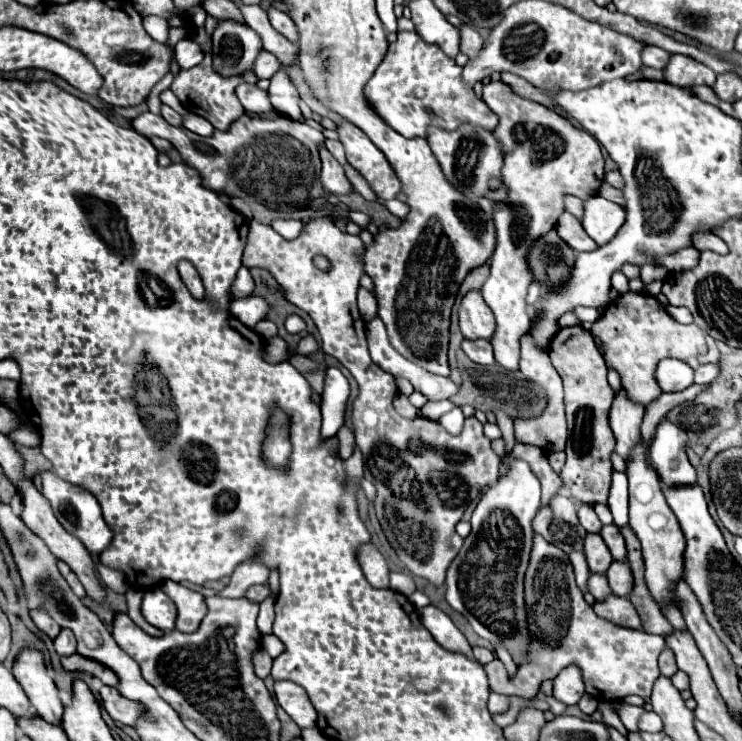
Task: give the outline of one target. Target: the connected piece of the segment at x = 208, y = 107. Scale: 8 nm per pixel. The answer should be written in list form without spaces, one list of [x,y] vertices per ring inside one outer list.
[[[196,27],[196,29],[190,33],[190,39],[200,45],[200,49],[202,49],[202,53],[204,53],[204,59],[202,59],[196,67],[192,67],[192,69],[188,69],[188,71],[180,71],[180,73],[174,77],[174,81],[172,81],[172,85],[170,85],[170,91],[180,99],[180,103],[182,103],[188,111],[192,111],[192,113],[204,117],[206,121],[210,121],[210,123],[214,125],[214,129],[226,131],[238,117],[242,117],[242,115],[246,113],[246,111],[242,109],[242,103],[238,101],[238,97],[236,97],[236,93],[234,93],[236,85],[240,83],[240,77],[234,77],[234,79],[232,79],[232,77],[218,77],[218,73],[214,73],[212,57],[210,57],[212,39],[210,39],[210,35],[206,33],[204,27]]]

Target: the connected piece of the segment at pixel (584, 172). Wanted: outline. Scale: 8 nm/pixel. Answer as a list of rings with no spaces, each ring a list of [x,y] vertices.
[[[502,81],[484,85],[482,97],[500,117],[494,137],[502,147],[502,181],[508,187],[508,197],[494,205],[498,245],[492,255],[490,277],[482,287],[482,297],[496,317],[496,333],[492,339],[494,357],[504,369],[516,371],[520,337],[530,331],[530,317],[526,313],[526,291],[532,281],[530,265],[526,265],[530,243],[556,225],[562,213],[562,195],[574,195],[582,201],[598,195],[604,179],[604,157],[600,143],[590,133],[574,127],[568,119],[544,105],[518,97]]]

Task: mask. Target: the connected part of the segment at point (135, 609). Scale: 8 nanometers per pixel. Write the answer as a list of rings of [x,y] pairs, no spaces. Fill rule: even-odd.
[[[134,589],[126,591],[126,601],[128,601],[128,617],[130,617],[144,633],[148,633],[148,635],[152,635],[152,637],[162,637],[162,635],[164,635],[160,629],[152,627],[152,625],[146,623],[146,619],[142,617],[142,613],[140,613],[142,593],[140,593],[140,591],[134,591]]]

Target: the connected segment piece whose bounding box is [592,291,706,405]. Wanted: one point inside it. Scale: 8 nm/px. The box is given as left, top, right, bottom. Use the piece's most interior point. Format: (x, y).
(637, 333)

